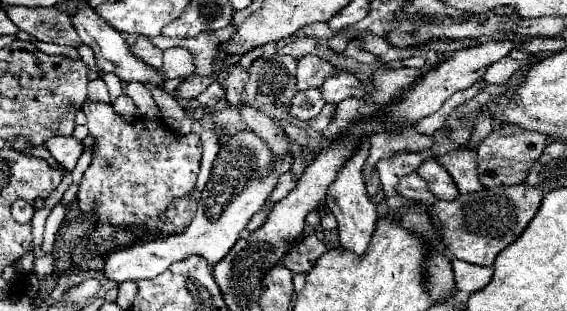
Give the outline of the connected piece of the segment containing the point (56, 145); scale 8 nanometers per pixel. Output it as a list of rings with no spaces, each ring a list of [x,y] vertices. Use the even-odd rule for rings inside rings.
[[[56,136],[56,138],[50,138],[50,140],[46,142],[46,150],[48,150],[64,168],[72,170],[72,168],[76,166],[76,162],[78,162],[80,154],[82,154],[82,144],[76,142],[72,136],[68,136],[68,138]]]

